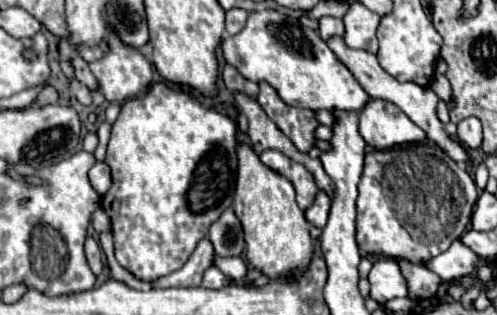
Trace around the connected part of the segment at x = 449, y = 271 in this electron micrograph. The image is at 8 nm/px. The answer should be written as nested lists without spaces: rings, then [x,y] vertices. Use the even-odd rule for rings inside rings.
[[[455,239],[449,251],[437,255],[425,267],[433,269],[441,279],[455,279],[473,273],[477,263],[479,263],[479,255],[471,251],[467,245],[463,245],[459,239]]]

